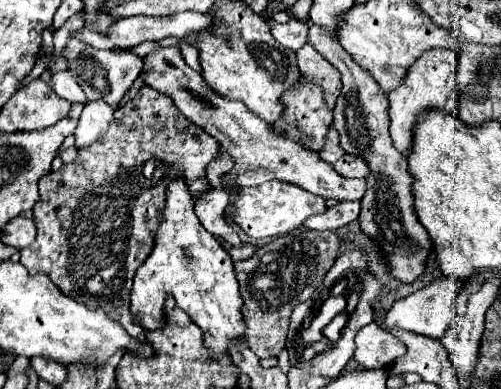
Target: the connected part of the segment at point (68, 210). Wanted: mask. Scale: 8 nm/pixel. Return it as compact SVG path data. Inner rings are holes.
M148 85L142 87L132 101L128 101L122 109L116 109L116 111L114 111L114 121L112 121L108 133L106 133L104 137L100 137L100 141L96 141L96 143L90 145L88 149L78 149L78 159L76 159L74 163L62 165L60 171L48 173L48 175L44 175L44 177L40 179L40 183L38 183L40 199L38 199L36 205L34 205L34 221L36 221L36 227L38 227L38 237L36 237L36 241L34 241L32 245L28 245L28 247L24 247L24 249L20 251L20 255L22 255L20 263L28 269L28 275L38 275L38 273L48 275L66 295L72 295L76 301L80 301L80 297L82 297L82 301L84 301L88 307L102 307L102 309L108 313L108 317L114 319L114 321L118 321L122 327L126 327L126 331L128 331L132 337L142 337L144 329L132 321L132 315L130 315L130 299L128 299L128 297L130 297L132 279L134 279L136 269L148 259L148 255L152 253L152 249L154 249L154 245L156 245L156 243L154 243L154 237L156 237L160 219L164 217L166 189L168 189L168 185L170 185L174 179L182 177L182 179L186 181L186 185L188 185L188 191L190 191L192 199L196 201L196 197L204 195L204 193L210 189L210 183L208 183L208 179L206 179L206 169L208 169L208 165L210 165L212 161L216 161L218 157L220 157L220 145L218 145L218 141L216 141L212 135L208 135L204 129L200 129L198 125L194 125L192 121L188 121L188 119L180 113L180 109L174 105L172 97L168 97L168 95L164 95L164 93L156 91L156 89L150 89ZM116 267L118 267L118 269L124 269L124 277L116 277Z

